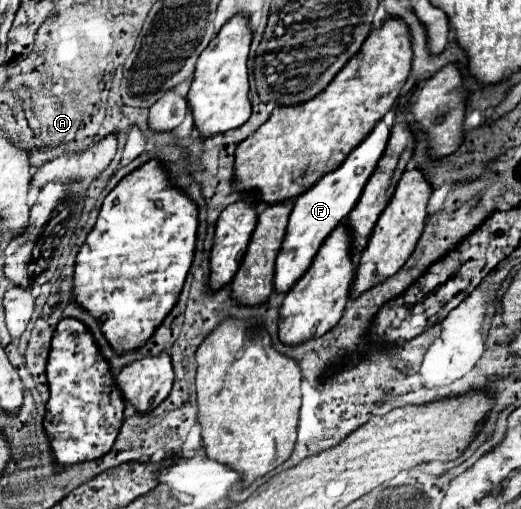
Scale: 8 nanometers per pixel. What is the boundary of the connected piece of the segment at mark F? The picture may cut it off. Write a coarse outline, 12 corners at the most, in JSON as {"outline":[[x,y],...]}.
{"outline":[[384,122],[294,200],[276,258],[286,294],[356,206],[390,130]]}

